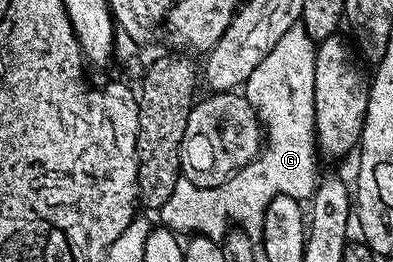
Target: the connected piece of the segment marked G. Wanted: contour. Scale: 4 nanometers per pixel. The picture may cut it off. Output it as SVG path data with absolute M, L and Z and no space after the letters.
M303 27L292 28L273 49L262 63L255 67L242 86L242 95L250 103L250 107L257 117L262 119L262 148L256 155L253 164L242 167L232 176L230 181L222 183L213 189L198 189L194 183L183 179L174 183L174 191L170 199L162 203L158 211L159 224L180 235L199 235L209 237L211 241L223 242L224 234L229 232L230 224L239 227L248 234L248 238L256 243L264 236L264 216L270 199L278 195L293 197L304 203L315 193L318 184L316 161L318 150L316 147L316 112L314 111L314 67L316 66L316 46L311 35Z

